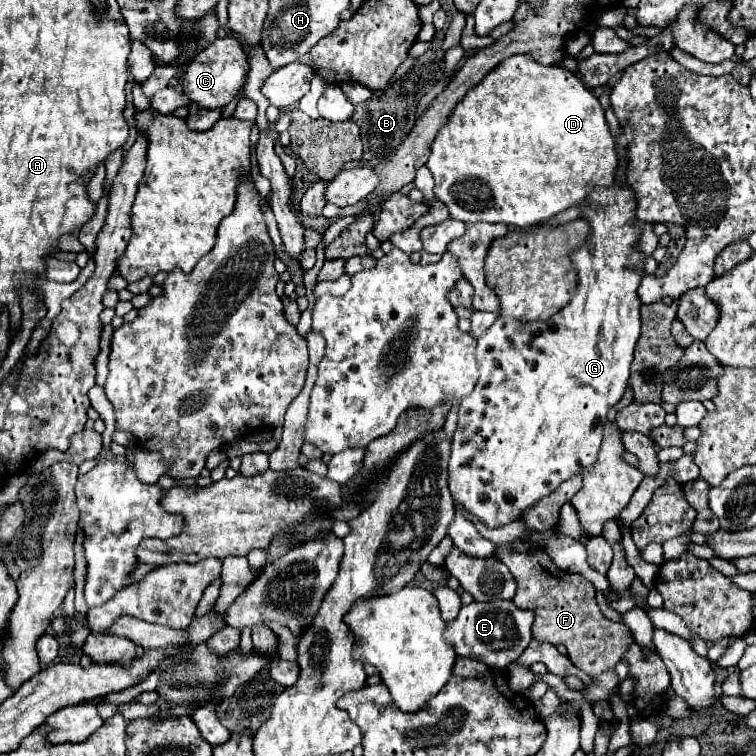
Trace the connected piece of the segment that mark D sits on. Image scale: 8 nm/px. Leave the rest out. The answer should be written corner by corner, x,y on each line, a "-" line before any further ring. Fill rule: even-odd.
513,55
505,61
501,61
493,71
489,71
453,107
447,121
439,127
439,131
435,135
427,167
431,169
431,173
435,177
435,197
445,203
445,207
449,209
449,215
453,219
459,219
463,223
477,223
477,221
505,223
505,225
515,225
519,229
529,229
529,227
537,227
539,223
551,219
553,215
581,203
585,199
587,191
593,185
611,185
613,183
613,173
615,173
615,167
617,167
617,155
615,155
613,145
615,145
615,139
609,131
609,125
605,121
605,111
603,111
599,99
589,89
585,89
585,85
581,81
577,81
577,77
569,69
565,69
561,65
545,67
545,65
537,63
531,55

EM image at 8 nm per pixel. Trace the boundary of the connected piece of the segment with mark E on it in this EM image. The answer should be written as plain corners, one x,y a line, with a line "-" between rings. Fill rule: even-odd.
513,601
471,603
461,607
457,619
447,623
445,641
453,645
455,653
461,657
477,659
493,669
505,669
505,665
519,659
525,647
529,645
533,617
533,611
519,609
517,605
513,605

